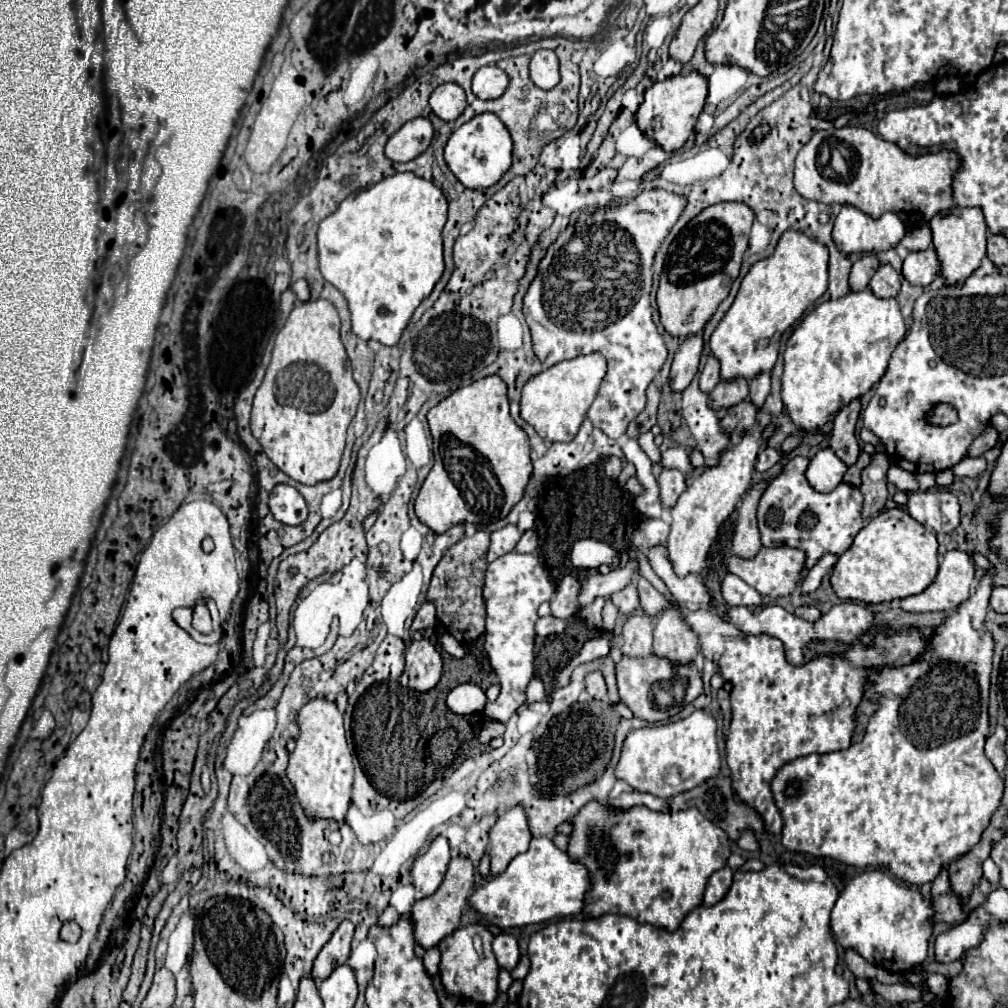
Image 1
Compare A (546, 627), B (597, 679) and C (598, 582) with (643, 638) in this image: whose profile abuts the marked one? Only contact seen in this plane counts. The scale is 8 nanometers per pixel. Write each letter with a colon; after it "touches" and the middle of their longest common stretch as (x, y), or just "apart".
A: apart
B: apart
C: apart

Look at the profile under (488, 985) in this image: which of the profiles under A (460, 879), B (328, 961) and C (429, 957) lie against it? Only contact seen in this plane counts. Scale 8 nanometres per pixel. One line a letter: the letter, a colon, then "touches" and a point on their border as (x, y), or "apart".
A: touches (448, 935)
B: apart
C: touches (440, 960)

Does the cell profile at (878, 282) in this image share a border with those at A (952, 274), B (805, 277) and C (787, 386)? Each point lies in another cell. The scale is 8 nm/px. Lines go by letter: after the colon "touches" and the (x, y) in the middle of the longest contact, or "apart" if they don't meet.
A: apart
B: apart
C: touches (877, 296)

